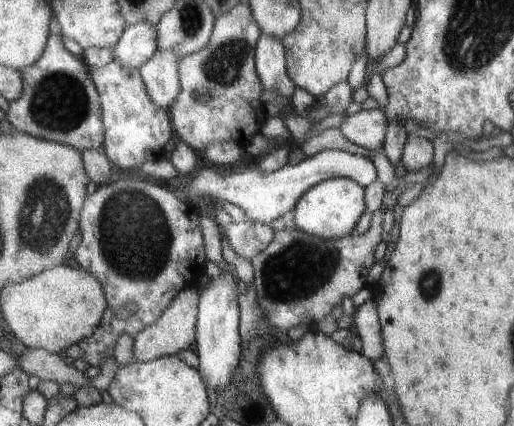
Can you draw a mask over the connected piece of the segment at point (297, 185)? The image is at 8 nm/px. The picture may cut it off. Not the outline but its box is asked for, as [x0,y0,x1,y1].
[185,151,377,225]

